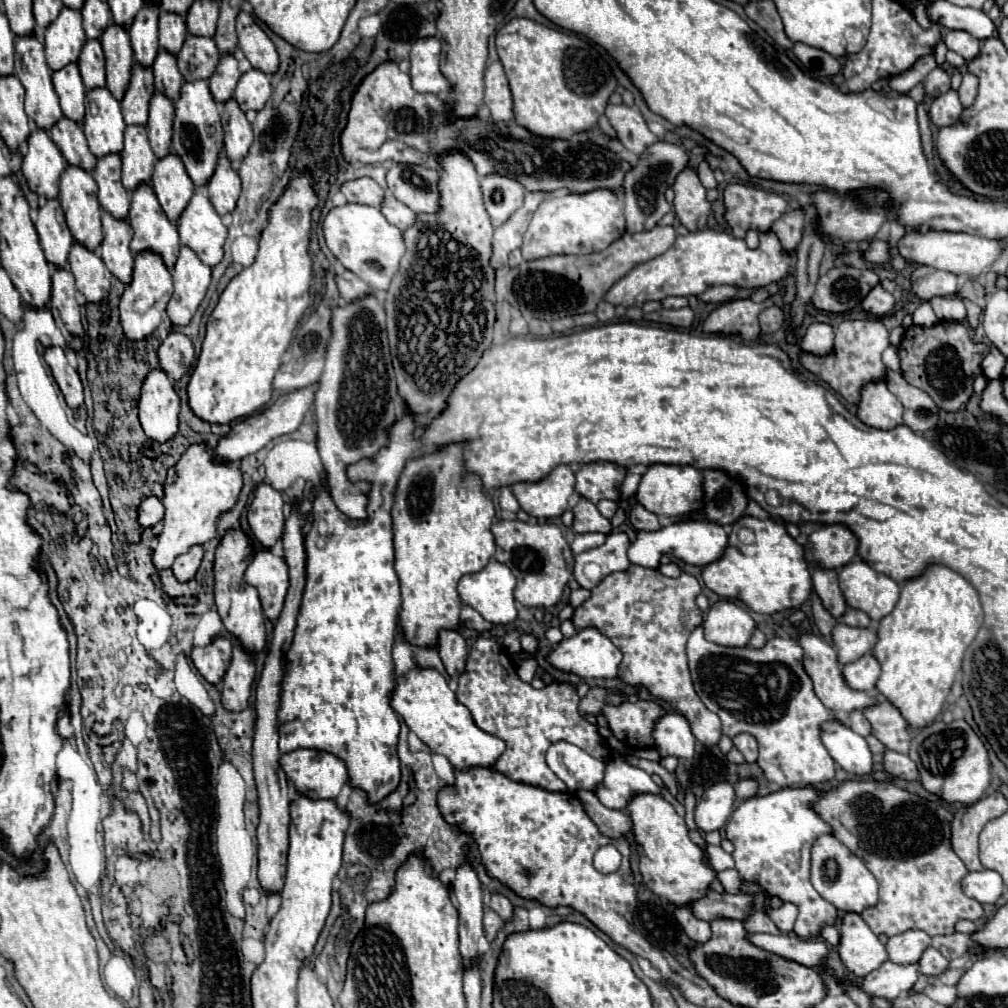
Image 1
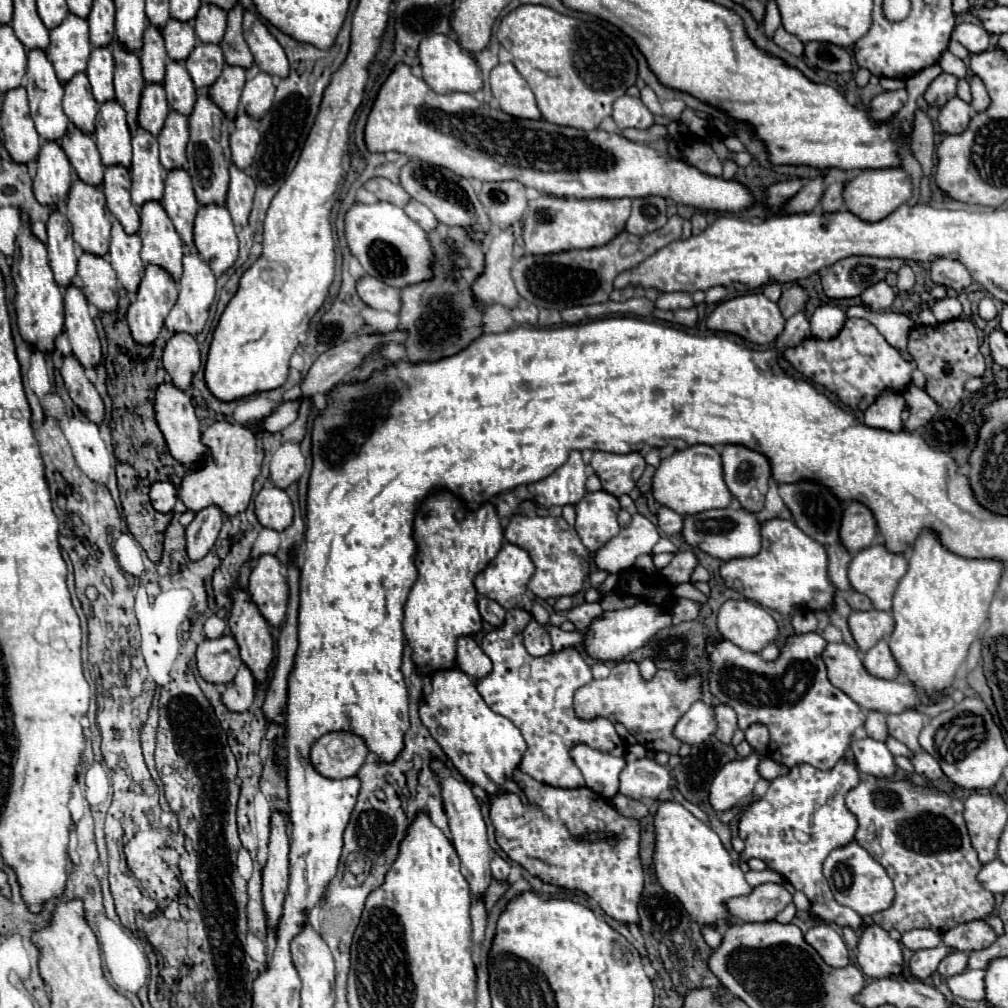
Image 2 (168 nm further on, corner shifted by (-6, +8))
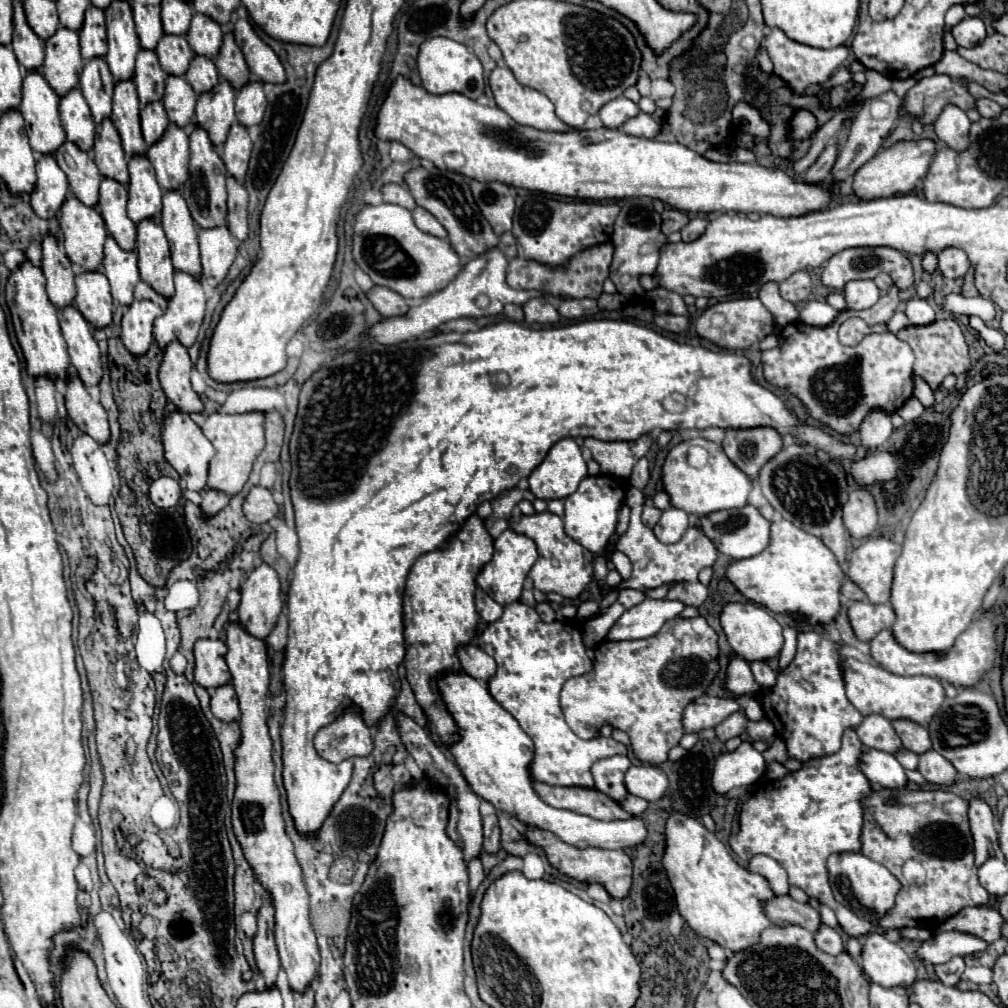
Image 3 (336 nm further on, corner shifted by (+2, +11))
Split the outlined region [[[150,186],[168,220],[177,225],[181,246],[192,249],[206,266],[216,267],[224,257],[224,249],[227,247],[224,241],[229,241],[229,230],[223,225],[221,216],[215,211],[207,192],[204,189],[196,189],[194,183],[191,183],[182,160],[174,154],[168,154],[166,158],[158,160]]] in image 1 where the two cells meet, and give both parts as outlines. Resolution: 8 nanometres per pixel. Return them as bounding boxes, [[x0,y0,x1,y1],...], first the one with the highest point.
[[150,154,196,225],[177,189,229,268]]

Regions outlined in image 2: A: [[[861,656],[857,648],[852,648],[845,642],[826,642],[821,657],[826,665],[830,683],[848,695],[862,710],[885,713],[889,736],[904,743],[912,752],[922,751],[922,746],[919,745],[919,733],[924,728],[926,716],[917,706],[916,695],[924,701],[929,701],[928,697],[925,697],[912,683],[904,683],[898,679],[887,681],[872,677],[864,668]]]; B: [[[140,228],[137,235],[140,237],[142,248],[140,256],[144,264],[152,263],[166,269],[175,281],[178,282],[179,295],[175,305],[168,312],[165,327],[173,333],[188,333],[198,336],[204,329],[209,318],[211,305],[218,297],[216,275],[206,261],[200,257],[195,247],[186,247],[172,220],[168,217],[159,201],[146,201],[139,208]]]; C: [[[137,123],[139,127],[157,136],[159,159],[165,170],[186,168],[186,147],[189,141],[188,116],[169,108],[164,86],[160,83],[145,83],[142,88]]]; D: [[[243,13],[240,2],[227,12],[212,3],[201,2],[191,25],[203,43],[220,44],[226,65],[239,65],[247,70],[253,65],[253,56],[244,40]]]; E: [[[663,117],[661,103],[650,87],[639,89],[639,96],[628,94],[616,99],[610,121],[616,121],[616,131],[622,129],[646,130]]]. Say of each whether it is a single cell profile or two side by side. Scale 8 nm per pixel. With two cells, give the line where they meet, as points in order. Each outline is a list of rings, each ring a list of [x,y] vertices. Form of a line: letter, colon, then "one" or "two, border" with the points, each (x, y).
A: two, border (916, 706), (908, 707), (900, 712), (886, 714)
B: two, border (186, 247), (182, 255), (182, 271), (178, 281)
C: two, border (169, 108), (163, 122), (157, 135)
D: two, border (227, 12), (226, 26), (223, 37), (219, 41), (220, 43)
E: two, border (639, 96), (638, 98), (641, 102), (657, 117)

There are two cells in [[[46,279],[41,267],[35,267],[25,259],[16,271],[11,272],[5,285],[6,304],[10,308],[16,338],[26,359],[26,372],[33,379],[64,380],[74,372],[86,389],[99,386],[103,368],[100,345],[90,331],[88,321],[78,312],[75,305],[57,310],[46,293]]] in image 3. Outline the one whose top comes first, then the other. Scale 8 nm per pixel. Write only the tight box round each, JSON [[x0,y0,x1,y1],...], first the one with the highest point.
[[5,259,73,381],[59,304,103,389]]

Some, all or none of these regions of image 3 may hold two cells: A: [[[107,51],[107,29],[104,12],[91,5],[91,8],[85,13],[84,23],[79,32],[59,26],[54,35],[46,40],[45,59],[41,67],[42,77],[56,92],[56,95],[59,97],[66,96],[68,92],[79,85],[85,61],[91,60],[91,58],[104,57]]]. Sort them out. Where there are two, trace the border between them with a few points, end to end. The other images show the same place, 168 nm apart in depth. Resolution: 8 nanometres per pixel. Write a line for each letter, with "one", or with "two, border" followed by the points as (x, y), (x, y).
A: two, border (79, 32), (78, 44), (80, 55), (85, 60)

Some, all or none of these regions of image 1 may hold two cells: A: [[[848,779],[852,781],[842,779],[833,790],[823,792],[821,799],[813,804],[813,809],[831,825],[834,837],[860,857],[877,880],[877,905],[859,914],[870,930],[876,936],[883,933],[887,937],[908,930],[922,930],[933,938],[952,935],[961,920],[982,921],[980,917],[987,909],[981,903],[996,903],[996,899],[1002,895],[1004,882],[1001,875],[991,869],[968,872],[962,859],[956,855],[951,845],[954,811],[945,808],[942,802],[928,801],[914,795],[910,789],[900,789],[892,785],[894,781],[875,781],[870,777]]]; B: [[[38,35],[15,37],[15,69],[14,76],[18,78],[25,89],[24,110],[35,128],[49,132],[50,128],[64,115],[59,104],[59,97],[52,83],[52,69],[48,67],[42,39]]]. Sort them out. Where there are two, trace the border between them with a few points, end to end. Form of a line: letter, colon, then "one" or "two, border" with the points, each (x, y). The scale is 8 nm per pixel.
A: two, border (969, 872), (961, 879), (960, 886), (968, 896), (975, 898), (980, 903)
B: one

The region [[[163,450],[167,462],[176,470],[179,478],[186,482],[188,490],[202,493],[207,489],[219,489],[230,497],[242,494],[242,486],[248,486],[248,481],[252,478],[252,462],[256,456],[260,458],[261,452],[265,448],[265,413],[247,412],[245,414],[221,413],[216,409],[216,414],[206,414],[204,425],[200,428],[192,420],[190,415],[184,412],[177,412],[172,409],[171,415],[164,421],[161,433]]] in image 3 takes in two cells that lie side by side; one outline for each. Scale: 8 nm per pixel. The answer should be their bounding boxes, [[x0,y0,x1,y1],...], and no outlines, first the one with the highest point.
[[161,409,216,493],[201,409,265,497]]

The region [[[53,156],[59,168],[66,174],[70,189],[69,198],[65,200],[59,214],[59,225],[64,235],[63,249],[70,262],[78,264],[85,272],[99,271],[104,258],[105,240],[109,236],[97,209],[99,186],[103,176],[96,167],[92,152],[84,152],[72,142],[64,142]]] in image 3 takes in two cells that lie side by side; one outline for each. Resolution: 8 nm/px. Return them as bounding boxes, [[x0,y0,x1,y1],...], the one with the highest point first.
[[53,141,103,207],[59,194,109,272]]

